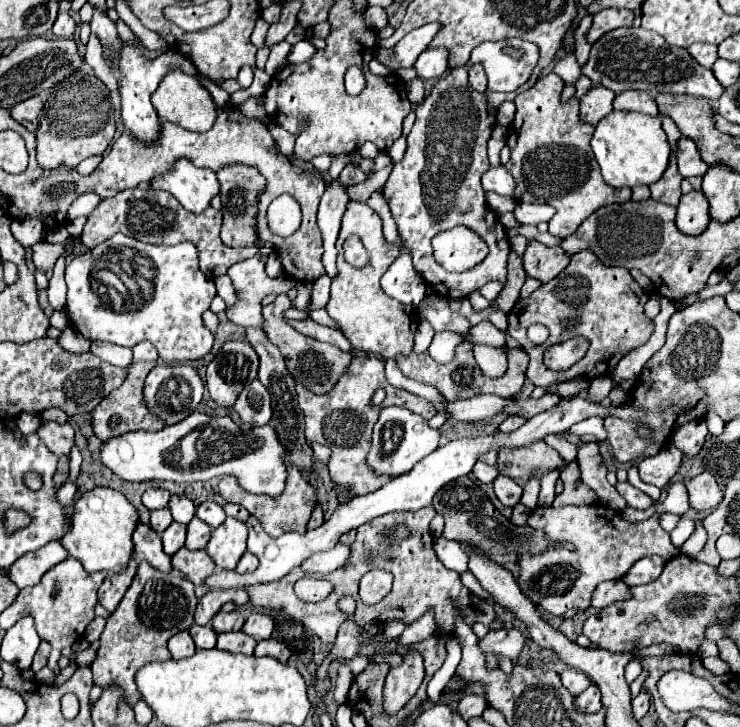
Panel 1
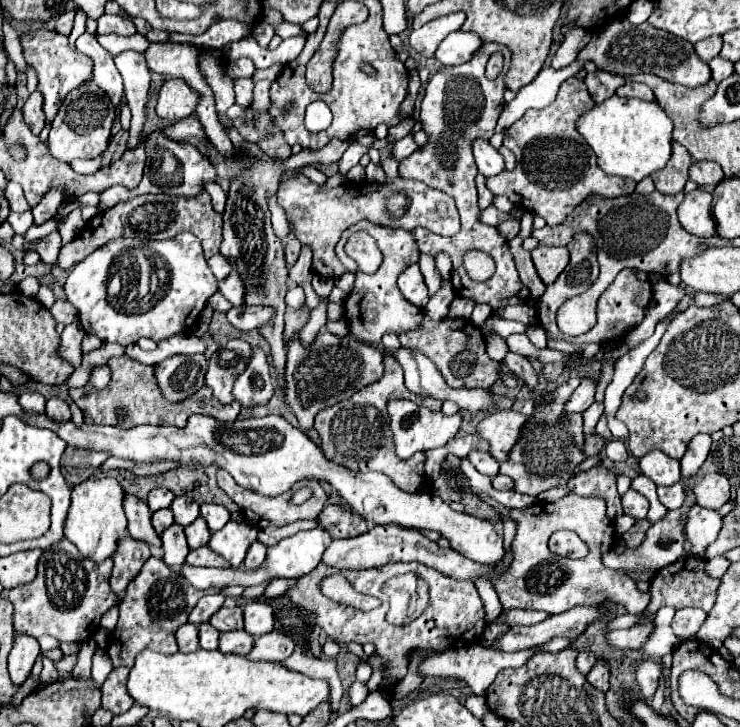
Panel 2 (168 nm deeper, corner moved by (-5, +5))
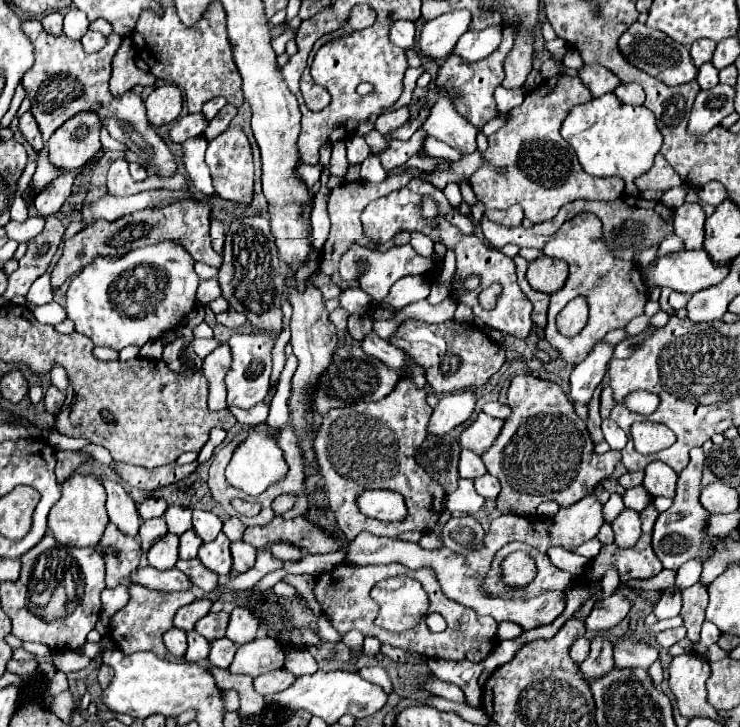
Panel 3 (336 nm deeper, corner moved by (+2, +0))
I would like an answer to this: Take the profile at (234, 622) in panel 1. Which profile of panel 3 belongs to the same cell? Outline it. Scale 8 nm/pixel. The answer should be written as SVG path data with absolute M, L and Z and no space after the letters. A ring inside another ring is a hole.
M209 611L203 619L199 619L195 623L195 631L199 635L203 635L207 641L213 641L213 639L219 639L219 637L225 637L227 623L229 623L229 615L225 611L219 611L219 613Z

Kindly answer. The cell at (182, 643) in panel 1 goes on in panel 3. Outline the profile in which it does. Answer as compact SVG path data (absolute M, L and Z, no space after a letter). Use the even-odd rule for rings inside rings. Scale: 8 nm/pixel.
M171 627L165 635L163 635L163 643L167 647L167 651L175 657L183 657L185 651L187 651L187 637L185 637L185 631L177 629L177 627Z

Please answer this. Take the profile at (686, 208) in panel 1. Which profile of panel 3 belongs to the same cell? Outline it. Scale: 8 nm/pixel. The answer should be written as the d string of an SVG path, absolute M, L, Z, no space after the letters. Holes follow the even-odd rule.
M685 203L675 211L675 235L683 239L685 249L703 247L705 213L699 203Z

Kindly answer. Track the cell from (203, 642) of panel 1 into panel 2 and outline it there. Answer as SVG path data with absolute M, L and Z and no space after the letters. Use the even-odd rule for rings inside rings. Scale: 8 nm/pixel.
M208 622L200 624L198 628L200 628L200 646L202 646L204 650L216 650L216 648L218 648L220 632L218 632L212 624L208 624Z

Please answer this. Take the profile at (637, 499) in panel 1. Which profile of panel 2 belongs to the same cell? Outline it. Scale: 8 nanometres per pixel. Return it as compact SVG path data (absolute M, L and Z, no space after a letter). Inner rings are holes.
M628 490L624 496L622 496L622 506L624 506L624 512L634 516L636 520L642 520L646 518L646 512L648 512L648 498L636 494L636 490Z

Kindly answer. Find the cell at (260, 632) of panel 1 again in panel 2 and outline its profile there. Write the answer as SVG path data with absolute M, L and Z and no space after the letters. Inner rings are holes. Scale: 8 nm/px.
M250 602L244 608L244 630L254 638L268 634L274 628L272 608L264 602Z

